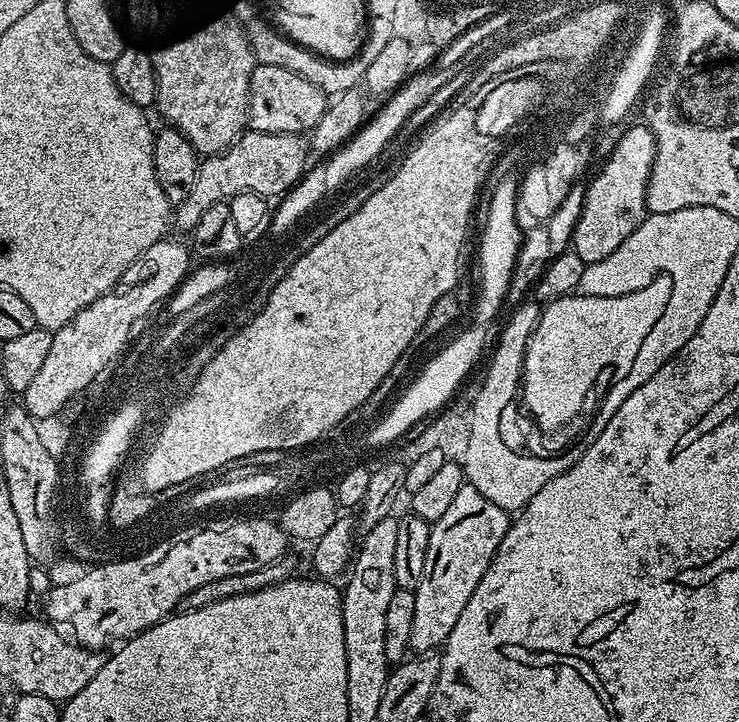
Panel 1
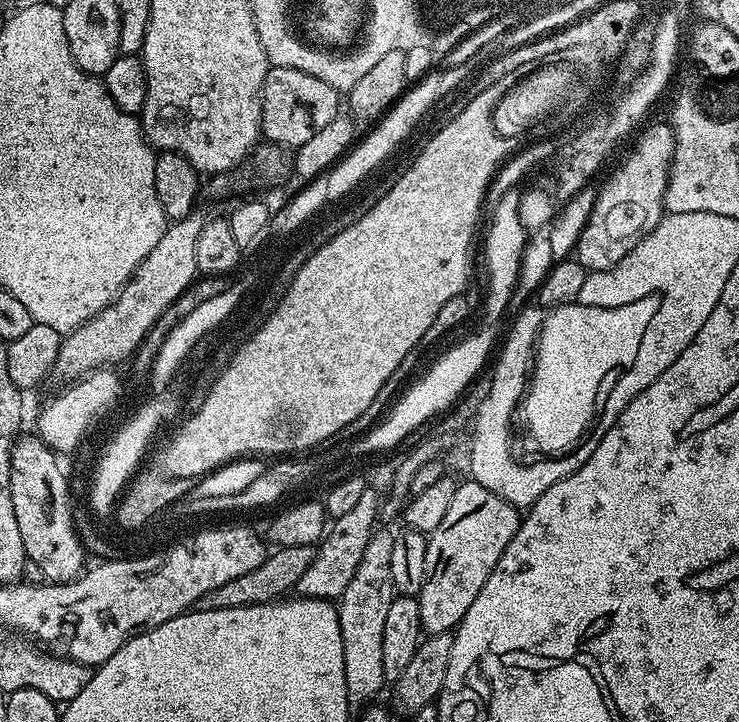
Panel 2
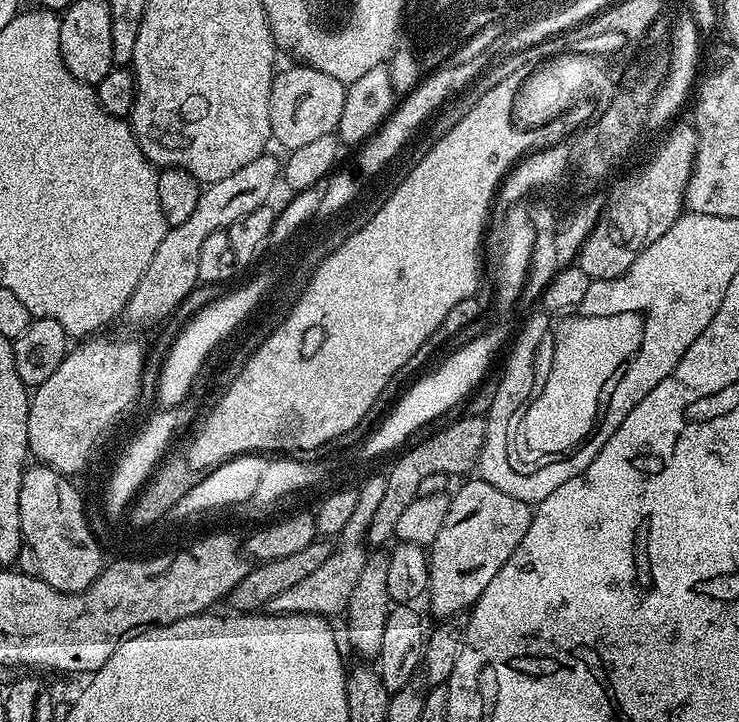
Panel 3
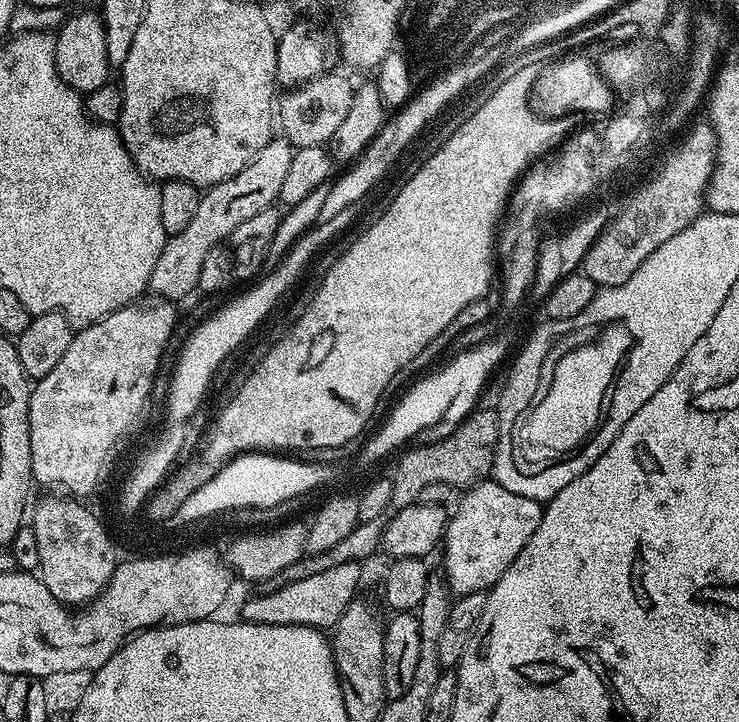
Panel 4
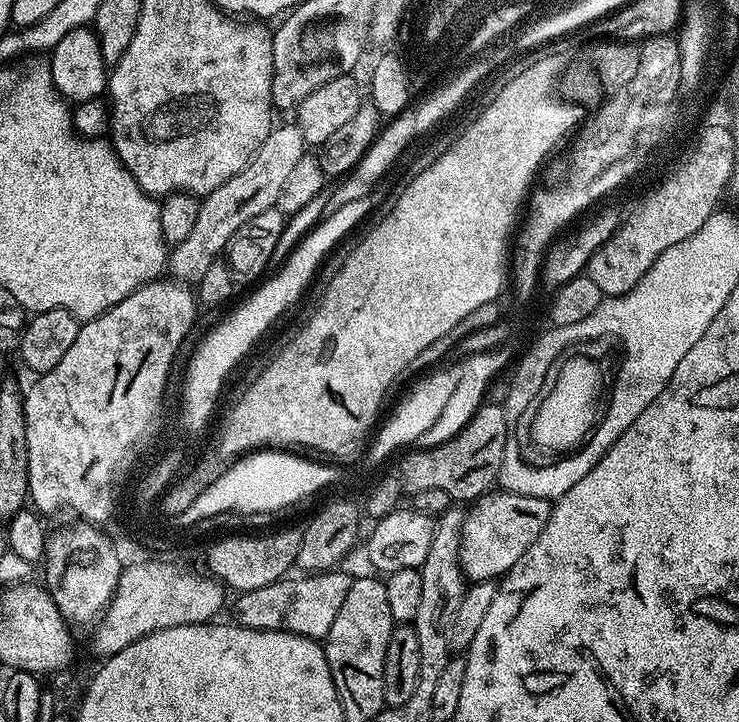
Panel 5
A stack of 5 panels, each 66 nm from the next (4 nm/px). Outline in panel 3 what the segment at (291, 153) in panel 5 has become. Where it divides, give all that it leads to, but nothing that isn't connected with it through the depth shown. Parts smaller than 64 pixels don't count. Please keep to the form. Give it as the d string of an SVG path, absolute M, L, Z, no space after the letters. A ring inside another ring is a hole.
M271 154L260 156L254 162L242 166L242 170L234 170L230 178L222 178L218 182L207 185L198 198L198 207L190 219L182 222L182 226L169 228L162 238L162 246L150 258L150 266L146 266L146 274L138 282L134 294L124 307L123 319L132 324L152 324L172 316L176 308L196 286L200 284L198 276L198 258L202 242L215 232L223 232L238 218L250 214L250 210L258 210L258 206L269 203L273 198L276 180L281 179L282 164Z

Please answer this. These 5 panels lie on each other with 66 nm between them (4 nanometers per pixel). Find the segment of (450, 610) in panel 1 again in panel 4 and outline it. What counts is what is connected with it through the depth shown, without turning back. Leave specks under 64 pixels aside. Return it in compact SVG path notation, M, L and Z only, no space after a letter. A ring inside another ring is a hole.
M489 478L480 481L478 484L472 485L463 493L464 496L460 500L460 505L448 517L448 528L444 531L444 539L442 541L442 553L444 552L444 569L442 575L448 581L448 591L457 597L474 594L475 592L487 593L496 585L498 578L502 578L502 574L506 574L506 570L514 562L514 558L518 558L518 554L522 554L522 546L526 546L526 542L530 542L530 538L534 534L534 530L538 530L538 522L542 522L542 514L544 513L544 504L534 498L522 498L522 494L514 494L511 490L506 490L506 486L502 486L495 478Z

